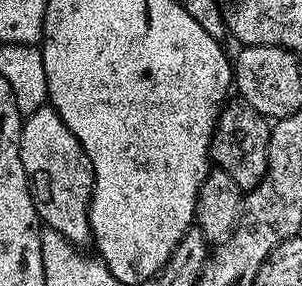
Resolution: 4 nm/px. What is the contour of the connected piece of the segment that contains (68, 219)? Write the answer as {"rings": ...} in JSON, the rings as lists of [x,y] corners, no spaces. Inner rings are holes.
{"rings":[[[52,107],[25,114],[20,135],[22,162],[38,220],[52,231],[60,231],[74,245],[85,246],[90,236],[90,198],[94,196],[92,163],[76,135]]]}

